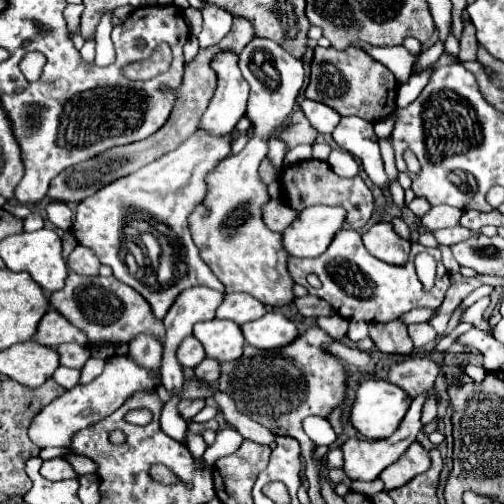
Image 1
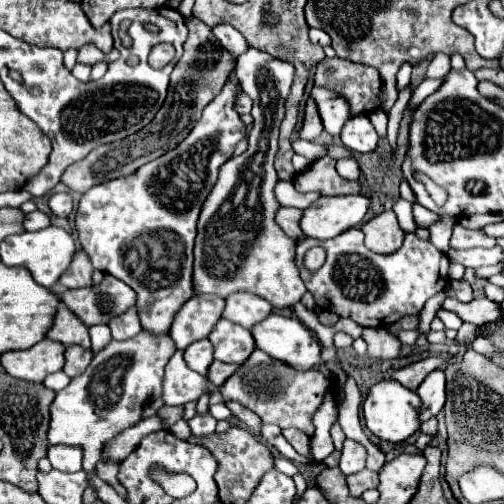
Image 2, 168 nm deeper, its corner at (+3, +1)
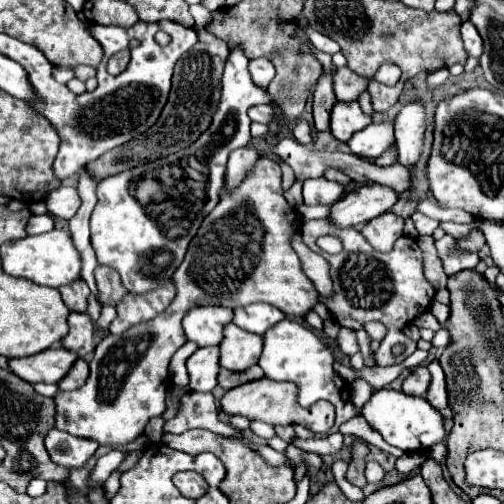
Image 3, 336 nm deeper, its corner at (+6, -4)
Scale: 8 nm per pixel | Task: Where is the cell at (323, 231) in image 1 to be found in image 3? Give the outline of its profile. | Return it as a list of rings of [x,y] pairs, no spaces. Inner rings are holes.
[[[361,185],[349,189],[331,209],[337,227],[353,227],[387,213],[399,199],[399,193],[385,185]]]

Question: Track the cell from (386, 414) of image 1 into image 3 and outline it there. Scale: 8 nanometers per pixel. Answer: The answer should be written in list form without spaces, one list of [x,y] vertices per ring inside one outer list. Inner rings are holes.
[[[381,389],[373,393],[373,397],[363,407],[363,417],[375,431],[381,433],[381,437],[389,445],[399,447],[405,453],[429,451],[429,447],[433,447],[435,443],[441,443],[447,435],[441,413],[433,405],[429,405],[425,397],[411,397],[393,389]]]

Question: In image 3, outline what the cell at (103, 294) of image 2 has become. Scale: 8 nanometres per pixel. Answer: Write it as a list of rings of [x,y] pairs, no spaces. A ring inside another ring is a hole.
[[[97,265],[95,269],[95,279],[97,279],[97,287],[99,287],[99,299],[105,305],[117,305],[121,301],[121,297],[127,293],[127,289],[121,283],[121,277],[115,269],[105,267],[105,265]]]

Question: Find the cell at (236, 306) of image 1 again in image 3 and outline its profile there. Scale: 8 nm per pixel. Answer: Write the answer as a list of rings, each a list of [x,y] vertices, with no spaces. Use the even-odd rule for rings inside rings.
[[[253,303],[241,309],[235,309],[235,319],[233,323],[249,333],[257,333],[263,335],[269,327],[273,327],[275,323],[283,321],[287,315],[281,313],[277,307],[273,305],[265,305],[265,303]]]

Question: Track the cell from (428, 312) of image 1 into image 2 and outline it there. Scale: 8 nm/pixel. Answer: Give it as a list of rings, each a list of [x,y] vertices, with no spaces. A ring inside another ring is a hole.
[[[446,298],[440,308],[458,314],[463,322],[474,324],[477,327],[494,322],[501,316],[500,304],[487,298],[473,299],[468,303]]]

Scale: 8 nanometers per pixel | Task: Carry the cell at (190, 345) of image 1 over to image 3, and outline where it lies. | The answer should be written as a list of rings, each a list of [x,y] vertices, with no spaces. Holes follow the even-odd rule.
[[[201,347],[197,349],[189,361],[187,361],[187,371],[189,371],[189,389],[193,391],[213,391],[217,385],[217,375],[219,375],[219,347]]]

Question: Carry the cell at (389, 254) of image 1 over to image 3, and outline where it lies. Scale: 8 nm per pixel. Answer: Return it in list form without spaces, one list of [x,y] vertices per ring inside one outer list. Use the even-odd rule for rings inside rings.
[[[385,213],[365,223],[361,233],[375,249],[381,249],[387,253],[393,247],[393,243],[397,241],[397,237],[403,235],[403,225],[405,225],[403,217],[397,217],[395,213]]]

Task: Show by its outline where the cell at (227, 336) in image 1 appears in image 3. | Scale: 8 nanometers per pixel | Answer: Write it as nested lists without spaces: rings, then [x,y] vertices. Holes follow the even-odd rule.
[[[229,323],[225,327],[225,339],[219,347],[221,347],[221,367],[239,373],[257,365],[263,351],[263,337]]]

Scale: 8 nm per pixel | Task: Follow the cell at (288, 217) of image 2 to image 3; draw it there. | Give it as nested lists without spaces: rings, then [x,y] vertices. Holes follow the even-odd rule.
[[[299,223],[299,229],[297,229],[297,235],[293,237],[293,249],[297,251],[297,255],[301,259],[305,275],[315,281],[315,289],[323,297],[329,297],[333,293],[333,281],[331,281],[331,275],[329,275],[329,263],[319,253],[313,253],[313,251],[309,251],[305,247],[305,243],[301,241],[301,223]]]

